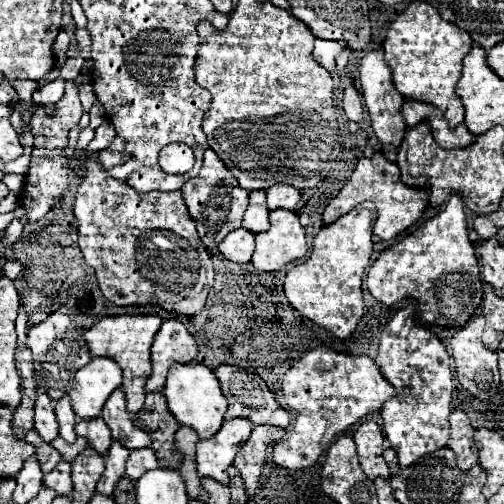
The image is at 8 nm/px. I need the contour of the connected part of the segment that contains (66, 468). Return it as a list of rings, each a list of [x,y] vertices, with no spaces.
[[[60,460],[56,464],[56,468],[44,476],[44,486],[54,488],[58,494],[68,496],[72,492],[72,488],[74,488],[72,486],[72,478],[70,478],[70,466],[72,466],[70,462]]]

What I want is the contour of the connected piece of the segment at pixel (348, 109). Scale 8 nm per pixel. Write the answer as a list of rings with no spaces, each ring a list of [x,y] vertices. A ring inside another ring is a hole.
[[[354,86],[344,90],[344,112],[350,120],[354,122],[362,122],[364,120],[364,100],[362,100],[362,92]]]

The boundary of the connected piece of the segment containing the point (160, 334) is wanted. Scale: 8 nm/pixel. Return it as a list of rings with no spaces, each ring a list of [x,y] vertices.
[[[168,318],[154,336],[152,344],[152,374],[146,382],[146,392],[164,388],[168,370],[174,362],[190,362],[198,354],[194,336],[182,320]]]

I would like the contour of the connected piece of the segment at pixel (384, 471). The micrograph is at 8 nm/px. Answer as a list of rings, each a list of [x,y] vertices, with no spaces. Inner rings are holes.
[[[366,420],[362,422],[356,432],[354,432],[354,440],[358,446],[358,456],[360,456],[360,464],[362,470],[366,472],[366,476],[370,480],[382,476],[382,478],[390,478],[390,468],[384,462],[382,450],[384,450],[384,434],[380,430],[380,426],[374,420]]]

